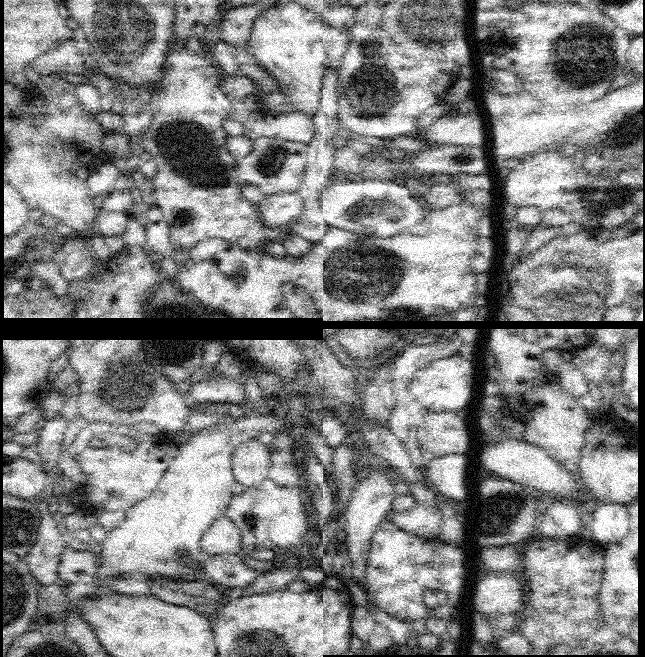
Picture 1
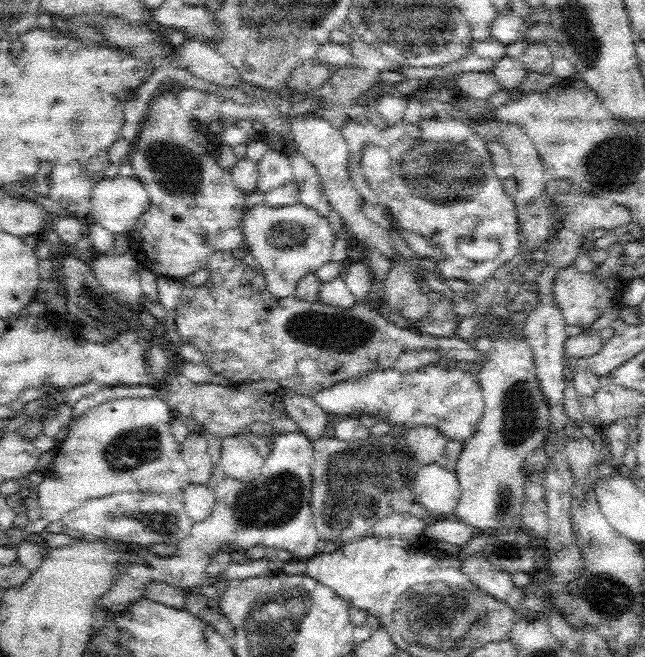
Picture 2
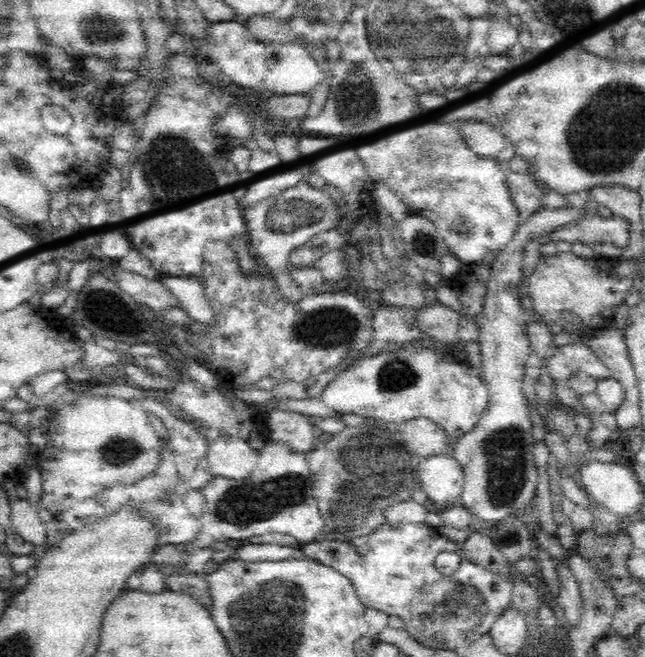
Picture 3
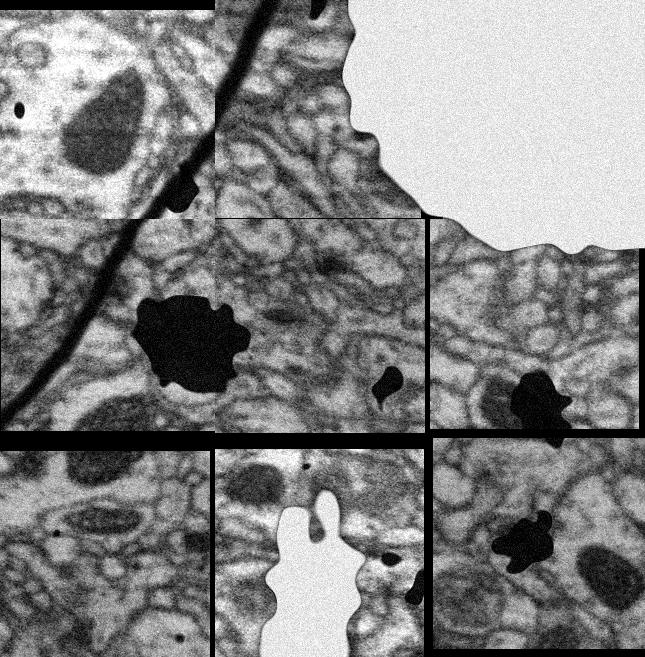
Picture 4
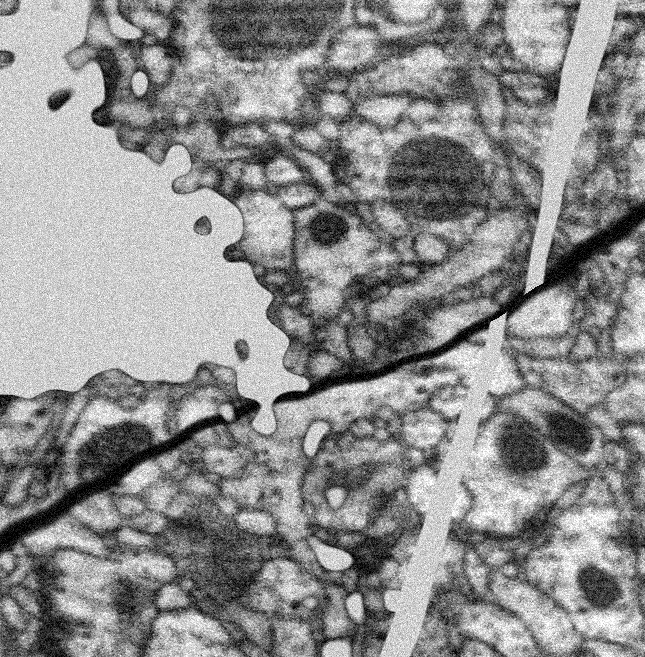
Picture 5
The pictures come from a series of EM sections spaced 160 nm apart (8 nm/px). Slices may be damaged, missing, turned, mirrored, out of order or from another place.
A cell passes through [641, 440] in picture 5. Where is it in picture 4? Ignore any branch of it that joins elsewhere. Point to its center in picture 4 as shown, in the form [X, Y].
[607, 409]

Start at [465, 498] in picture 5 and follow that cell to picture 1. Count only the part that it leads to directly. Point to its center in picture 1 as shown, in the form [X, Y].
[454, 476]

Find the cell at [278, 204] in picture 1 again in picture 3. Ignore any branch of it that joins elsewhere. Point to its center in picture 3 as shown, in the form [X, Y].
[272, 187]

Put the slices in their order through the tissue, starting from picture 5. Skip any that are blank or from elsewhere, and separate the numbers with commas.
5, 4, 2, 3, 1

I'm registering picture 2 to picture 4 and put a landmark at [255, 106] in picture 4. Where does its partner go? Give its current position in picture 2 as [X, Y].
[288, 121]

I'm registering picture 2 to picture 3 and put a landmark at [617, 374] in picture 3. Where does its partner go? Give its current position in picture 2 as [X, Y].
[613, 372]

